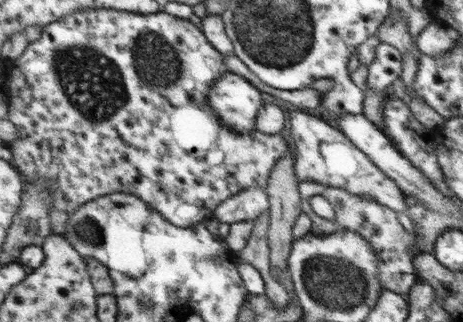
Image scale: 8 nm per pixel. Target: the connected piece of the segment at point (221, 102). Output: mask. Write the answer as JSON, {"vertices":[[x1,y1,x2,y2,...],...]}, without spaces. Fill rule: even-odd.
{"vertices":[[227,71,210,87,210,105,231,131,254,132,261,112,261,93,245,76]]}

